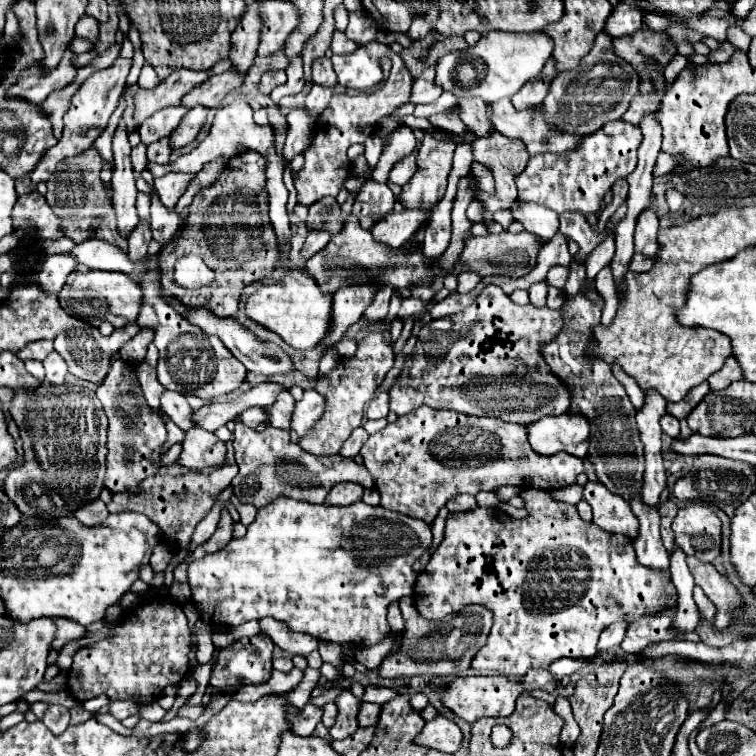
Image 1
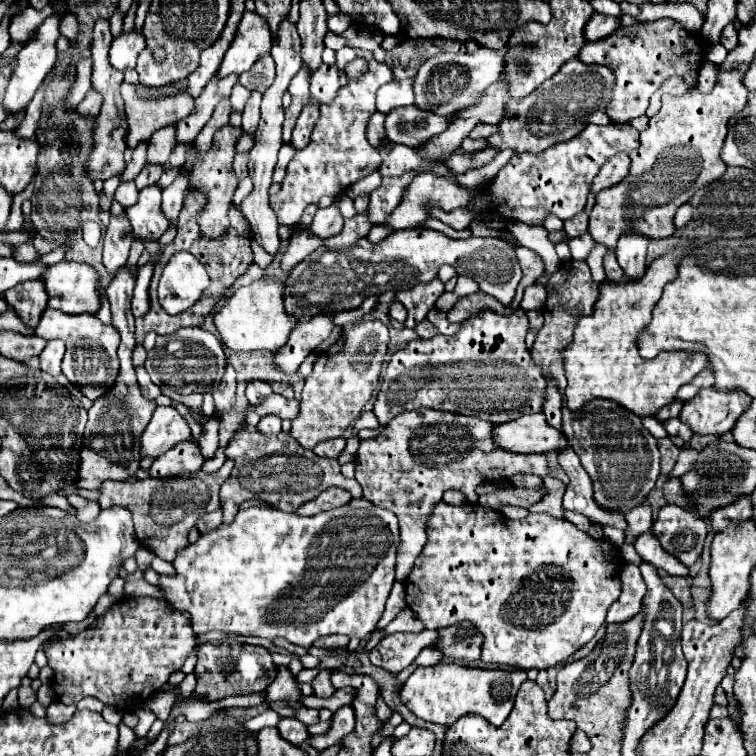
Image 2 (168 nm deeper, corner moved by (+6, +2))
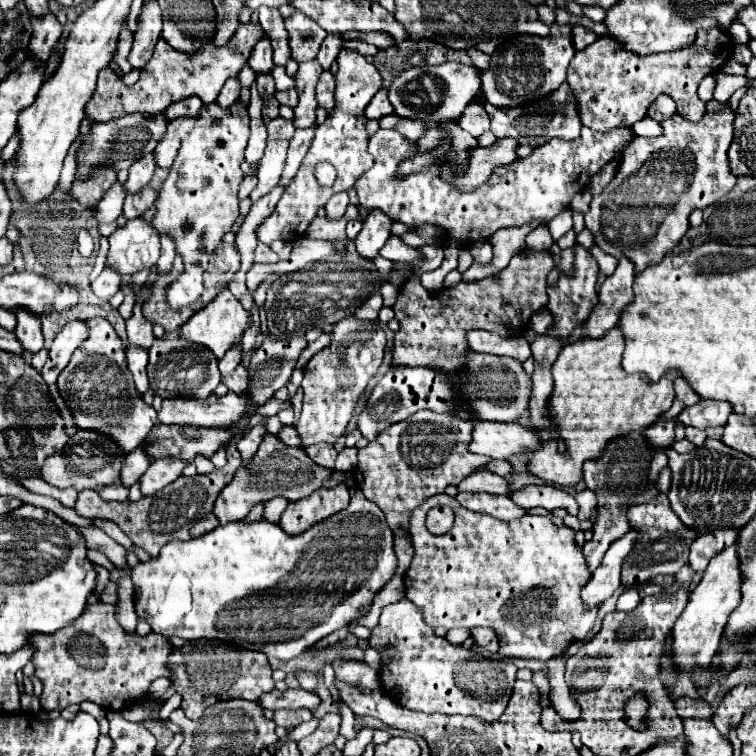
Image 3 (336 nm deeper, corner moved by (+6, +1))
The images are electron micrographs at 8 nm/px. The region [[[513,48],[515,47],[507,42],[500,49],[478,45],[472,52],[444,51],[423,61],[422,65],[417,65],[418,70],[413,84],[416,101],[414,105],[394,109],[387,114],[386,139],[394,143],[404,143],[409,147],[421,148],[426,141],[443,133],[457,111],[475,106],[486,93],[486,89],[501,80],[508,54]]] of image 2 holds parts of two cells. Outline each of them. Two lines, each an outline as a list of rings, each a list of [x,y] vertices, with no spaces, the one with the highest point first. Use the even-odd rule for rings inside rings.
[[[508,42],[500,49],[478,45],[472,52],[444,51],[423,61],[422,65],[417,65],[417,74],[414,76],[414,105],[420,109],[430,109],[435,114],[445,115],[456,114],[457,111],[475,106],[486,93],[486,89],[497,84],[504,76],[508,54],[513,48],[515,47]]]
[[[416,105],[394,109],[385,118],[386,139],[421,148],[426,141],[443,133],[453,117],[454,114],[435,114]]]

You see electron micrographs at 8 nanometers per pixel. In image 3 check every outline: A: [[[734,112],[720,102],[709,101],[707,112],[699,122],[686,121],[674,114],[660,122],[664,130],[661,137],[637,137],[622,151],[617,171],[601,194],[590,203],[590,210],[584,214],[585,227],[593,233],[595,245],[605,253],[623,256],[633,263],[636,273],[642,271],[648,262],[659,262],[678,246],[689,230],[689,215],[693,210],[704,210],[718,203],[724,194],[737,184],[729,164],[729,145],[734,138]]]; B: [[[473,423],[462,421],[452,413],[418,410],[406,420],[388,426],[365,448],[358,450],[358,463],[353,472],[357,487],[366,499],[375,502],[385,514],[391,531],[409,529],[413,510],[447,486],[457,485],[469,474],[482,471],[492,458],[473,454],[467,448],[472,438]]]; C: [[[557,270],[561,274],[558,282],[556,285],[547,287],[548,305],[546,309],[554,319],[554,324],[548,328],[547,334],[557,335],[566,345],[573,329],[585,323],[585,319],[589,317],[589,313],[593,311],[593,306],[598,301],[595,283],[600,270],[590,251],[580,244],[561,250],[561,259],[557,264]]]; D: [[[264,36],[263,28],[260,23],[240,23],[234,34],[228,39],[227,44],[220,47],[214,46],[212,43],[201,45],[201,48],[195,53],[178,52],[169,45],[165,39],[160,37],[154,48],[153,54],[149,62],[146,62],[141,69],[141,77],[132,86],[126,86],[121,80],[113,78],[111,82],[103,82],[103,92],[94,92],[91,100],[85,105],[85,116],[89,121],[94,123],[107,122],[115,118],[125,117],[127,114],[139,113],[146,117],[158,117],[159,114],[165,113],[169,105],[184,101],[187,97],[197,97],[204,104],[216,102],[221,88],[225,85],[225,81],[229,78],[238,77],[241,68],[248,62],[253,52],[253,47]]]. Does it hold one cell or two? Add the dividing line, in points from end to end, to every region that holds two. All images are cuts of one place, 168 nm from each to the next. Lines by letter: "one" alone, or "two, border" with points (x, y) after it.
A: one
B: one
C: two, border (574, 247), (572, 273), (561, 275)
D: one

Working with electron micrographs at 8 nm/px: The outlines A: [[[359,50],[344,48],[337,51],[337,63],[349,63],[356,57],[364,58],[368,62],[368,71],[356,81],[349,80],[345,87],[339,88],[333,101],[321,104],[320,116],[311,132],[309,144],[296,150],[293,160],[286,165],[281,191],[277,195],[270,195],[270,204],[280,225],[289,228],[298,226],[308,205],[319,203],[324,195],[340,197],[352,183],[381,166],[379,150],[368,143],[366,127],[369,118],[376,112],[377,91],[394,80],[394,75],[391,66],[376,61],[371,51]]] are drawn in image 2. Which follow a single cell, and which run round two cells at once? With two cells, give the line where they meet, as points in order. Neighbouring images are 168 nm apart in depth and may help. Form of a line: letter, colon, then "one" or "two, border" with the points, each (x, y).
A: one

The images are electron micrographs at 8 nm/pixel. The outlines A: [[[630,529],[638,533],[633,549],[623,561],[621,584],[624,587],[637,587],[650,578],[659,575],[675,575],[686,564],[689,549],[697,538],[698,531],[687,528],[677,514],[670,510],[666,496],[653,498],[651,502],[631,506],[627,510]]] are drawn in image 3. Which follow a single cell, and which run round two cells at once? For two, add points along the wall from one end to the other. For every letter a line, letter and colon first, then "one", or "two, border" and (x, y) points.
A: one

